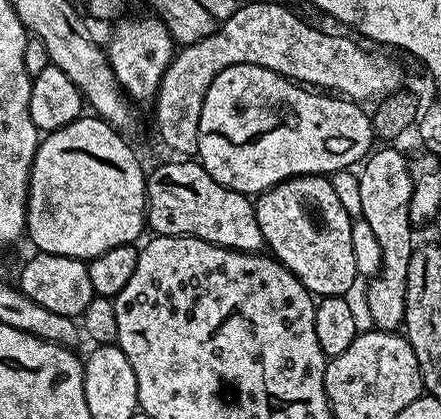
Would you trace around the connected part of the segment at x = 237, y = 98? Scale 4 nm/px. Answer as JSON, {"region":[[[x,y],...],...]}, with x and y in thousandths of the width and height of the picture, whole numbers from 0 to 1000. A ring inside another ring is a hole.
{"region":[[[533,153],[531,158],[515,160],[512,167],[499,169],[494,179],[488,181],[485,196],[476,200],[476,210],[467,215],[467,234],[458,243],[458,277],[449,291],[449,320],[463,315],[463,344],[449,339],[449,382],[451,389],[463,394],[463,401],[478,415],[490,432],[503,442],[512,444],[522,453],[531,453],[533,458],[551,458],[556,463],[587,463],[605,453],[608,449],[619,449],[626,439],[637,439],[644,430],[655,430],[658,425],[667,425],[669,420],[730,420],[741,418],[748,420],[755,411],[782,408],[796,403],[803,389],[819,389],[846,356],[850,341],[850,322],[844,305],[844,284],[841,274],[830,265],[825,267],[819,258],[823,258],[814,246],[805,241],[796,241],[782,232],[773,232],[762,224],[737,224],[726,215],[710,215],[705,208],[673,200],[667,191],[655,191],[651,181],[642,181],[639,177],[630,177],[626,169],[603,167],[601,160],[594,158],[567,158],[565,153]]]}

